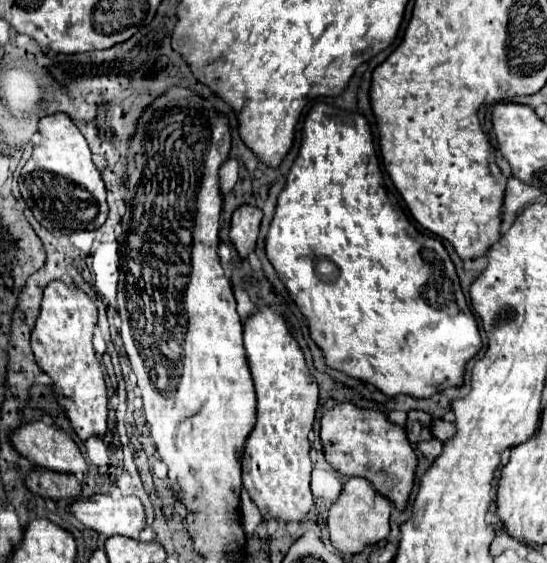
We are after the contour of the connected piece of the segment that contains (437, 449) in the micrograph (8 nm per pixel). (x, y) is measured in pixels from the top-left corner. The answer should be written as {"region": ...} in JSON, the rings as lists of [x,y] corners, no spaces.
{"region":[[[433,438],[433,440],[429,440],[429,442],[421,442],[419,446],[417,446],[421,452],[423,452],[423,456],[429,460],[429,464],[443,452],[443,442],[441,440],[437,440],[437,438]]]}

